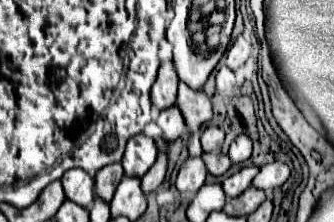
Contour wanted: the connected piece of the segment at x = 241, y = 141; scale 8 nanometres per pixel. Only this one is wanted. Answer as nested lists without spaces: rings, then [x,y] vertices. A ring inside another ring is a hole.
[[[240,134],[240,136],[236,136],[236,140],[232,142],[230,152],[228,152],[230,160],[236,162],[236,164],[240,164],[240,162],[248,160],[250,154],[252,154],[252,138],[250,138],[248,134]]]

